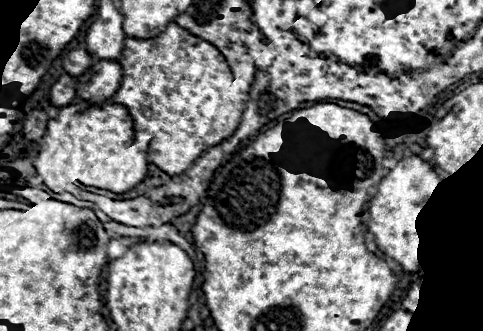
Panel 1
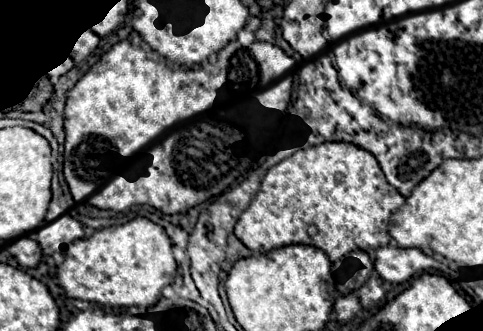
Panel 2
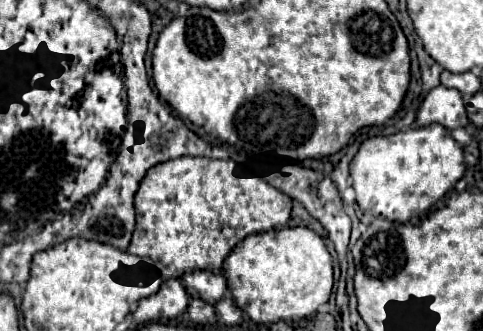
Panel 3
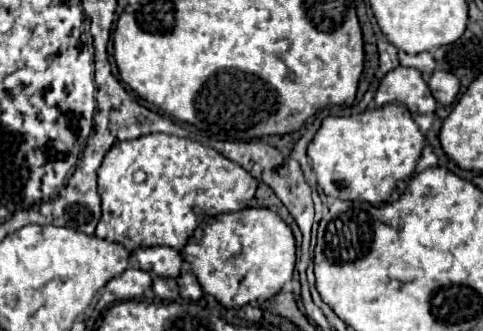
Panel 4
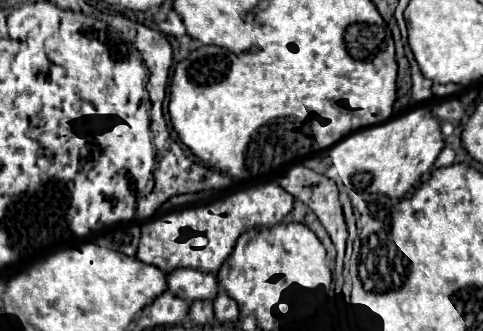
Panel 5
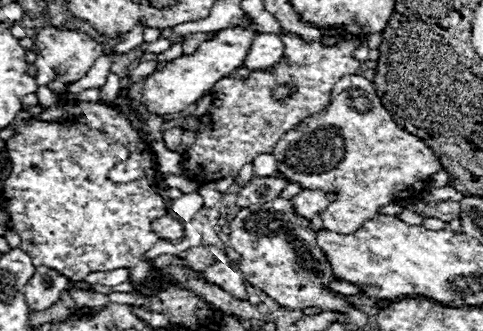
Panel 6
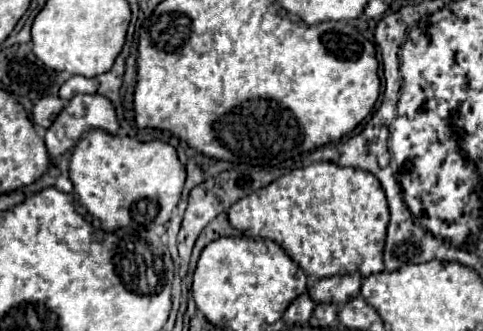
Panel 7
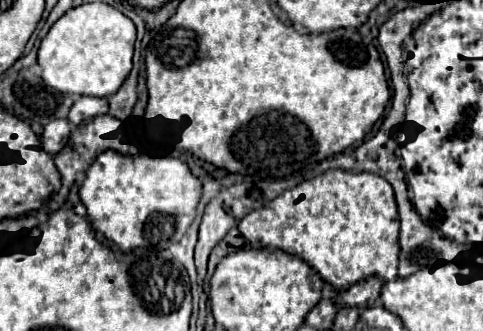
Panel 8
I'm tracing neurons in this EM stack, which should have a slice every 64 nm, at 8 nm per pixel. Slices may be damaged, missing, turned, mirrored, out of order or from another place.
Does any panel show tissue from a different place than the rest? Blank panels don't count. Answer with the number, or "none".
6

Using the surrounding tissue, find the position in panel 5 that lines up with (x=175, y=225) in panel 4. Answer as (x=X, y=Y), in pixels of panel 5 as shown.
(x=215, y=248)

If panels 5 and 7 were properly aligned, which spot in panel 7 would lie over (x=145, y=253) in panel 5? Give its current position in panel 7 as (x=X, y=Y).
(x=376, y=264)

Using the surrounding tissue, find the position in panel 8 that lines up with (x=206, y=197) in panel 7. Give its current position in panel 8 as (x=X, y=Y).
(x=217, y=211)

